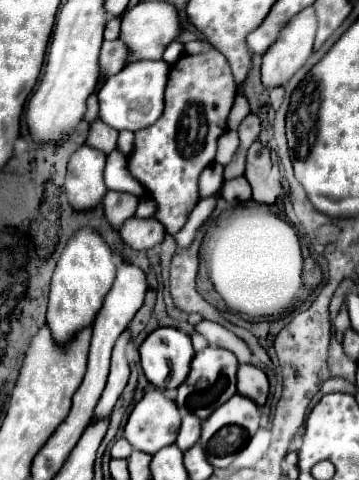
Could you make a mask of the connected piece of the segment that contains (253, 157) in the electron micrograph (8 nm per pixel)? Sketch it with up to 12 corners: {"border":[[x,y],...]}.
{"border":[[255,141],[245,179],[253,201],[275,203],[265,183],[273,167],[271,151]]}

